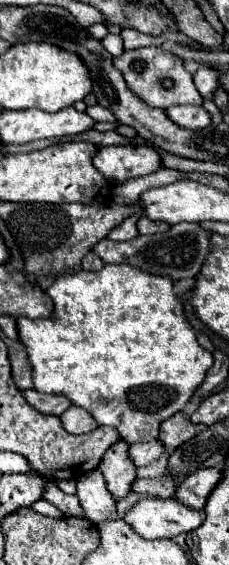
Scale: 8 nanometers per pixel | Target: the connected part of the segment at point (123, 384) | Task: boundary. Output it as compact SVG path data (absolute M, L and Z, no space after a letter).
M106 264L98 272L76 270L58 276L46 296L54 302L50 318L16 318L18 340L28 354L34 388L66 394L72 404L88 410L100 426L118 430L126 444L156 440L160 422L186 406L212 366L212 354L196 342L194 328L184 318L182 300L174 294L172 280L144 274L134 266Z

